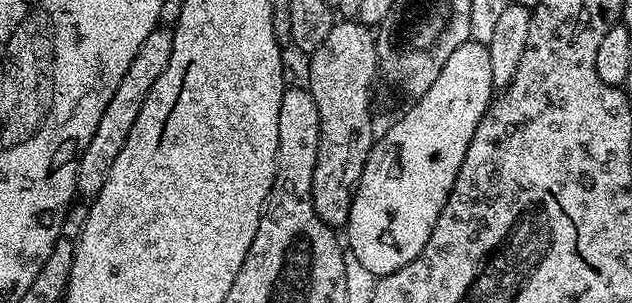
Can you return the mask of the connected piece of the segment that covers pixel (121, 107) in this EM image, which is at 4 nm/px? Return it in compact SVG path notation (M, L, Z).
M158 28L143 40L139 52L135 52L135 60L131 60L131 68L123 72L123 80L119 80L119 88L115 88L115 96L107 103L107 112L99 119L99 128L95 128L95 136L91 136L91 144L82 152L77 173L77 194L82 199L92 200L103 188L107 180L107 172L111 164L115 164L115 156L127 144L127 136L131 136L131 124L135 124L135 116L139 116L139 108L143 108L143 100L147 100L147 92L163 76L167 63L171 61L173 47L173 31L169 28Z

